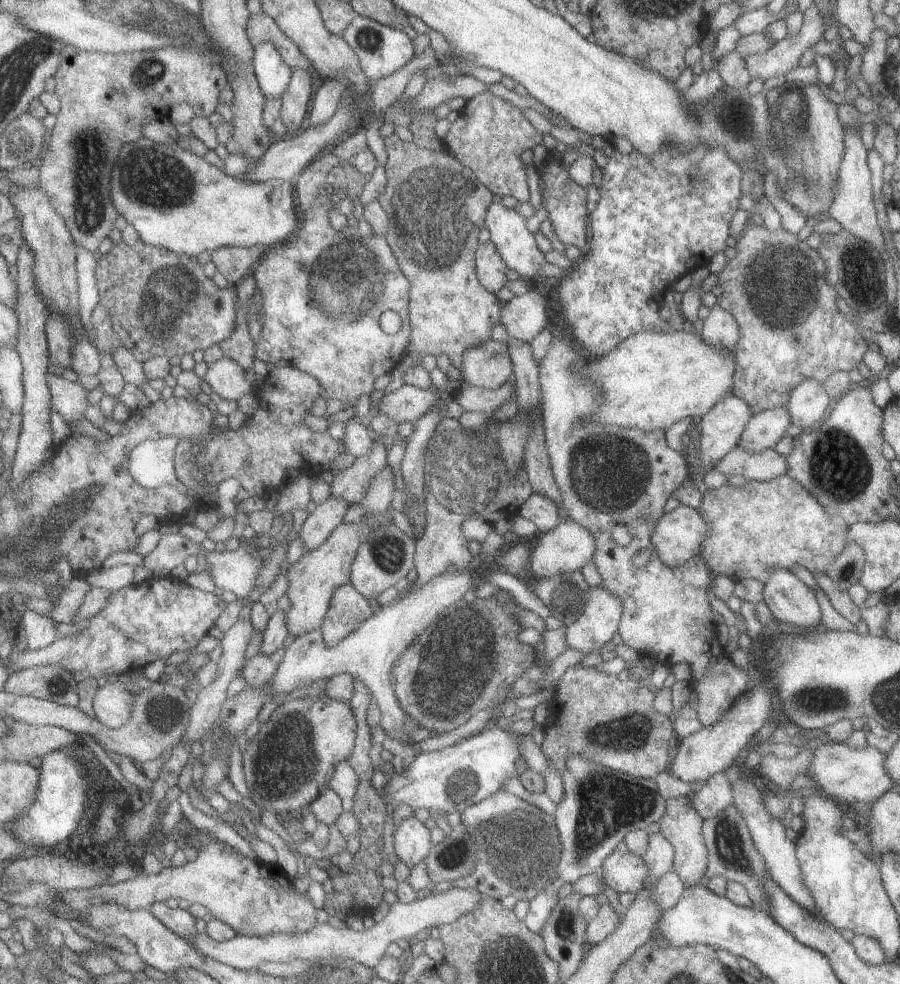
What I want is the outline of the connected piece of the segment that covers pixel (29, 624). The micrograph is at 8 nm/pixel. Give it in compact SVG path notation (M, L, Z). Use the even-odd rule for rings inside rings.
M26 609L22 616L21 632L19 637L23 638L24 644L30 649L42 650L50 646L60 638L56 629L56 622L52 617L46 617L32 609Z

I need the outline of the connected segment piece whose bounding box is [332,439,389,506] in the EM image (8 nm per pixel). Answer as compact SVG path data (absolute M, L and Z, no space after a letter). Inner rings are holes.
M379 439L369 455L359 457L351 467L336 473L332 494L355 505L364 500L372 481L388 466L388 448Z

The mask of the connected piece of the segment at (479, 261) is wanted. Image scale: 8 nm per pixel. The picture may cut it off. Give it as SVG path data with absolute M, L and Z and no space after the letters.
M487 241L476 251L476 268L480 284L490 292L497 293L506 284L506 261L495 246Z

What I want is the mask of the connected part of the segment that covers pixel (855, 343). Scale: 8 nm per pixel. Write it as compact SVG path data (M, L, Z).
M748 224L744 226L742 233L737 238L735 248L737 250L736 257L728 260L728 264L724 267L724 270L717 274L719 278L717 285L723 290L722 296L717 298L717 302L719 304L718 306L734 316L739 326L739 341L734 354L735 371L733 374L731 393L740 398L740 400L743 400L750 407L753 415L766 409L786 407L792 389L798 386L803 380L816 379L818 382L824 384L833 372L850 371L860 364L864 353L869 350L865 342L866 338L860 334L858 326L852 323L849 314L845 313L840 298L836 298L838 293L834 292L832 286L828 286L828 284L824 282L824 262L822 262L822 258L818 256L818 252L816 252L817 249L812 250L807 241L798 240L796 234L789 233L782 227L777 228L775 231L770 231L764 228L763 225L750 226Z

